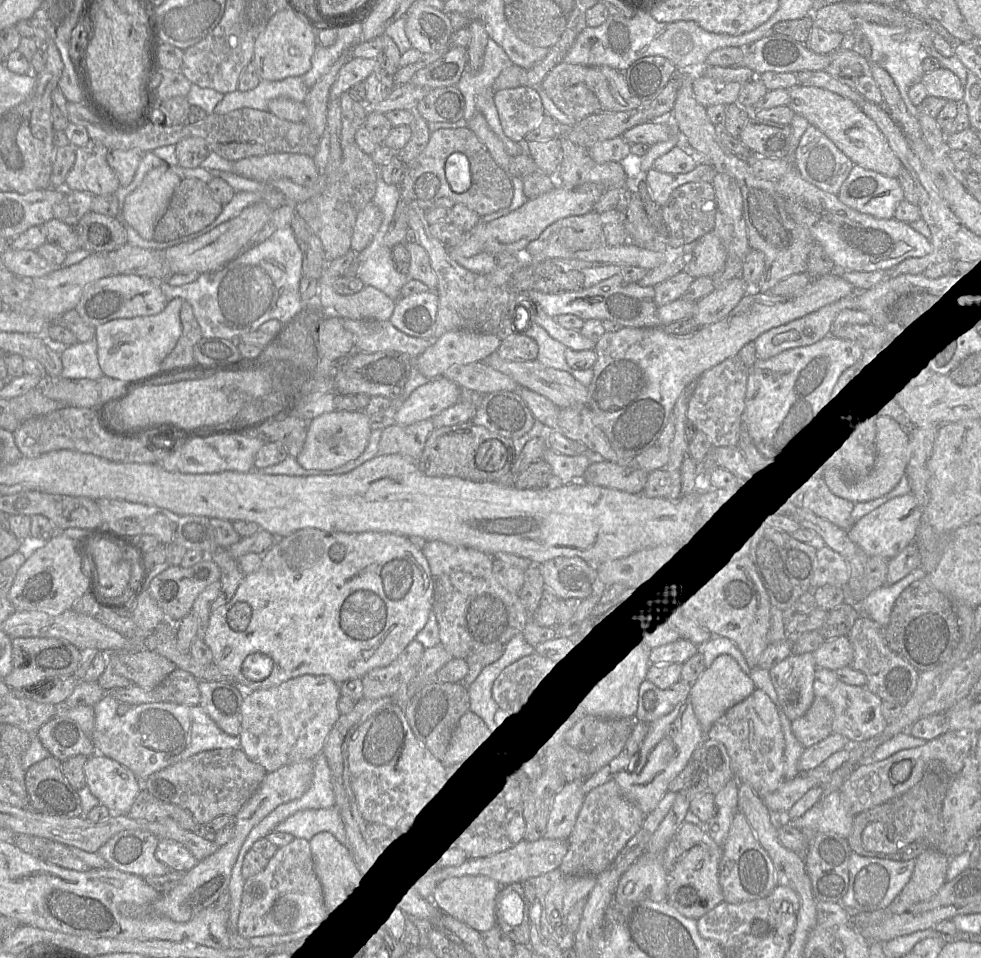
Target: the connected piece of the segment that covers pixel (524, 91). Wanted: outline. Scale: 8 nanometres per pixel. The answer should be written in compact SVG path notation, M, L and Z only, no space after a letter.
M529 86L496 91L494 104L504 134L517 143L539 125L545 114L538 92Z

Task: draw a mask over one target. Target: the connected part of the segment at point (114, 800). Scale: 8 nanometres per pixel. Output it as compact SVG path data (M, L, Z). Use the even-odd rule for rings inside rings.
M98 752L87 757L84 775L92 795L108 808L112 817L128 815L142 789L142 783L130 769Z

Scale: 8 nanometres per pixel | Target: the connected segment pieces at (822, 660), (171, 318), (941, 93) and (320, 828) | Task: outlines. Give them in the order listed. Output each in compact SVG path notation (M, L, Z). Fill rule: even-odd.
M847 635L824 640L812 654L816 667L831 671L851 666L853 661L853 649Z
M174 298L156 315L115 319L97 326L95 328L97 358L103 375L123 381L124 383L143 380L154 375L154 372L160 369L162 361L174 349L181 336L180 309L182 302L183 300L181 298Z
M940 67L926 72L921 77L928 96L946 98L949 101L961 102L964 87L959 78L950 70Z
M335 807L297 811L280 822L274 831L286 832L295 838L303 838L308 841L317 833L329 832L347 847L344 823Z

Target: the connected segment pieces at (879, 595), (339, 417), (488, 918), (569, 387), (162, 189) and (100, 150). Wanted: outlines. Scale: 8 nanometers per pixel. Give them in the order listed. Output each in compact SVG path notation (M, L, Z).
M917 567L898 582L892 585L885 584L873 590L862 600L862 612L885 629L889 624L895 600L900 593L912 582L924 579L924 577L925 573L922 568Z
M334 410L315 417L307 423L307 436L296 457L305 469L331 470L358 458L365 450L372 430L370 417L363 411Z
M462 876L443 883L433 889L433 904L444 914L467 925L479 933L497 926L495 903L501 886L486 876Z
M497 352L489 355L485 359L485 362L492 368L511 377L519 385L519 387L527 388L548 398L560 409L574 405L588 405L588 387L582 385L576 378L566 371L547 367L540 363L537 359L531 361L506 360L501 358Z
M163 164L150 170L140 186L126 197L123 207L125 221L133 227L143 239L153 239L158 221L165 213L175 188L184 178L185 176L178 165L169 166L168 164Z
M89 140L87 144L76 148L75 163L66 177L64 188L68 191L87 191L95 196L115 194L120 187L115 171L107 161L109 150L100 142Z

